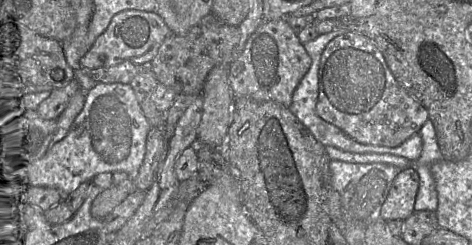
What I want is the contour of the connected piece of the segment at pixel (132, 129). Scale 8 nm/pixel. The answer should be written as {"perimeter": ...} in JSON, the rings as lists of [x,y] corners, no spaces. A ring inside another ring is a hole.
{"perimeter":[[[82,67],[75,71],[75,79],[80,89],[85,93],[85,104],[82,111],[75,118],[68,134],[59,142],[51,146],[45,155],[37,161],[17,161],[17,165],[27,182],[44,187],[52,187],[69,195],[82,183],[92,181],[101,173],[126,172],[134,176],[142,166],[146,152],[146,140],[151,130],[151,124],[144,115],[134,90],[130,84],[96,83],[87,70]]]}

